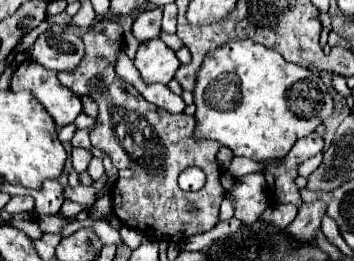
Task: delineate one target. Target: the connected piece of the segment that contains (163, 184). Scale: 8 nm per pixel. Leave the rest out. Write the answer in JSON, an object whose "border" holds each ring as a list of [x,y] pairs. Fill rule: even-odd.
{"border":[[[115,19],[97,21],[93,27],[89,27],[83,33],[83,41],[85,41],[85,51],[87,51],[83,65],[79,65],[73,73],[59,73],[57,79],[65,87],[69,87],[77,97],[89,95],[97,101],[99,115],[95,119],[95,127],[89,133],[93,147],[107,153],[115,167],[119,167],[119,169],[129,167],[135,173],[133,179],[117,179],[115,181],[115,185],[111,189],[113,213],[123,223],[133,223],[135,229],[139,229],[141,233],[145,233],[151,239],[167,239],[169,237],[169,241],[173,241],[173,243],[179,243],[187,235],[205,233],[205,231],[213,229],[217,225],[219,205],[225,197],[225,191],[219,183],[219,165],[217,165],[217,157],[215,157],[221,145],[217,141],[207,141],[207,139],[195,141],[193,139],[195,117],[189,117],[185,113],[173,115],[173,113],[167,113],[165,109],[155,107],[153,103],[145,101],[133,85],[129,85],[115,73],[117,53],[123,47],[123,27]],[[187,167],[201,167],[205,171],[205,177],[207,177],[205,187],[199,189],[197,193],[187,193],[177,185],[179,173],[185,171]]]}

